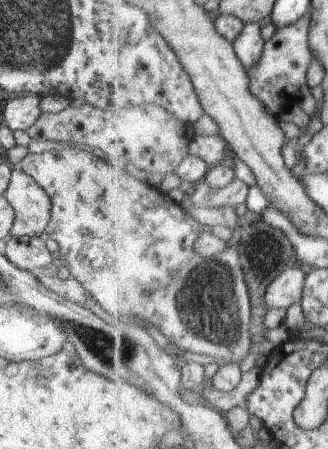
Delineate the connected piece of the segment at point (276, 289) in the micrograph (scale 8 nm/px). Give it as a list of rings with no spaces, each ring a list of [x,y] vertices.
[[[300,263],[292,269],[286,269],[280,275],[280,279],[272,281],[265,294],[268,309],[289,309],[292,305],[301,302],[307,274],[299,269],[299,266]]]

